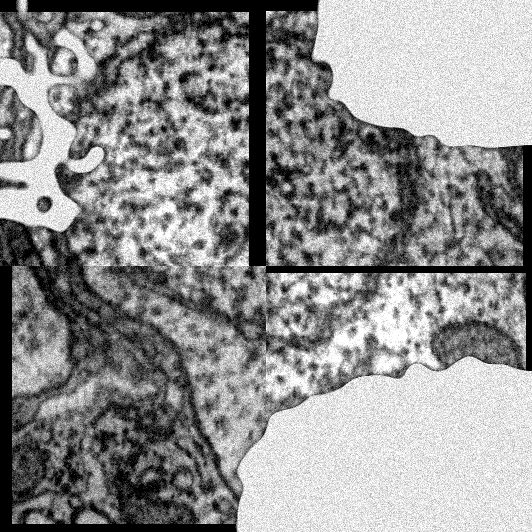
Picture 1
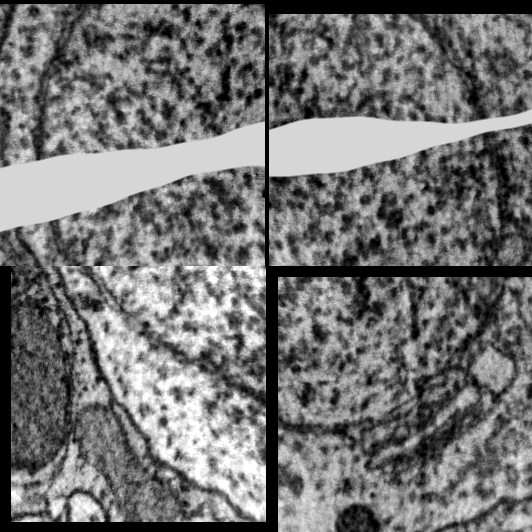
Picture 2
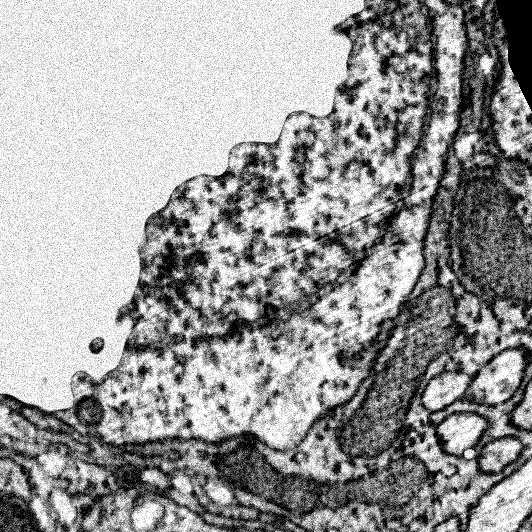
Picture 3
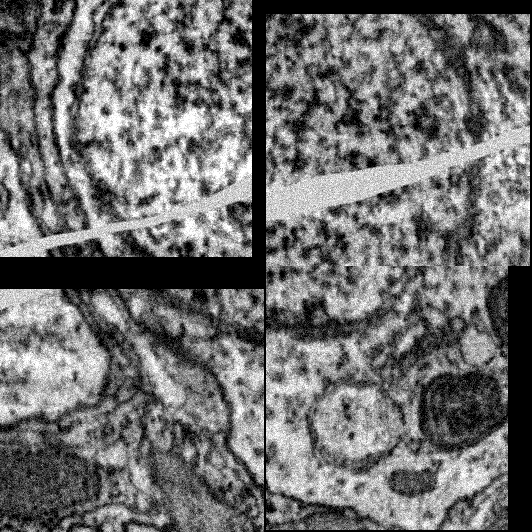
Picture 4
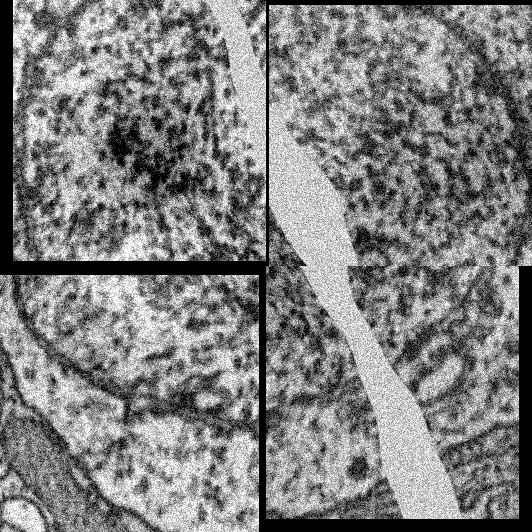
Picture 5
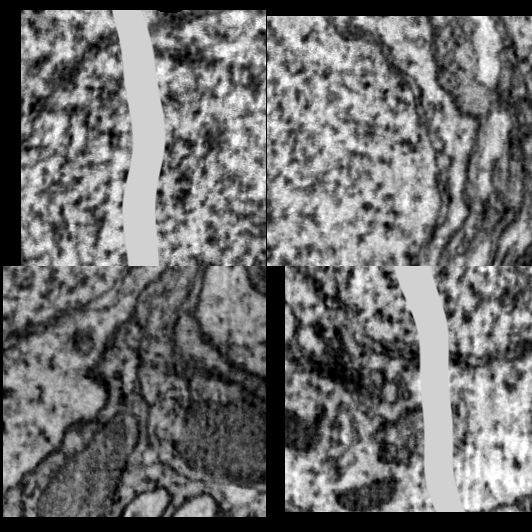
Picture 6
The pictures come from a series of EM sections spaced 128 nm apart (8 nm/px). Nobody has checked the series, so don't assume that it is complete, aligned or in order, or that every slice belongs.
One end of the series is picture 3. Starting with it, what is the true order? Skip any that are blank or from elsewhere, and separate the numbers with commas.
3, 5, 2, 6, 4, 1

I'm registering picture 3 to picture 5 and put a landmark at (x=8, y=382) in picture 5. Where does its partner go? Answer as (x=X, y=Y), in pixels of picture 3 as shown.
(x=420, y=258)

